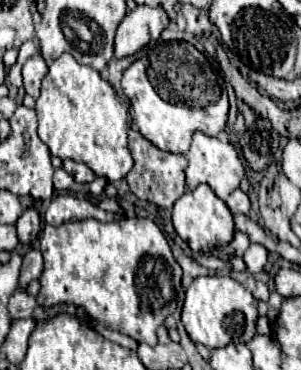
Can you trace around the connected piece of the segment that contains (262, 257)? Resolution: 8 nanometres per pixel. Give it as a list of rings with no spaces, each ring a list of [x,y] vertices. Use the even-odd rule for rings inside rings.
[[[252,243],[249,246],[246,253],[244,253],[244,263],[246,263],[246,269],[250,271],[250,273],[258,273],[258,271],[262,271],[264,266],[267,263],[268,259],[268,251],[265,247],[258,243]]]

